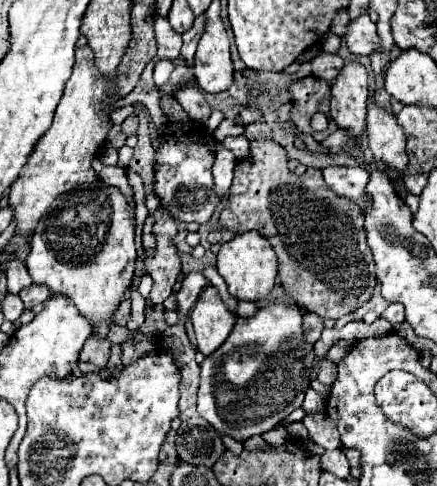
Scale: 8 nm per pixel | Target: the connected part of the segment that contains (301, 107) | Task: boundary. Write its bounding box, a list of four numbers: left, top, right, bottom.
[293,76,335,142]

